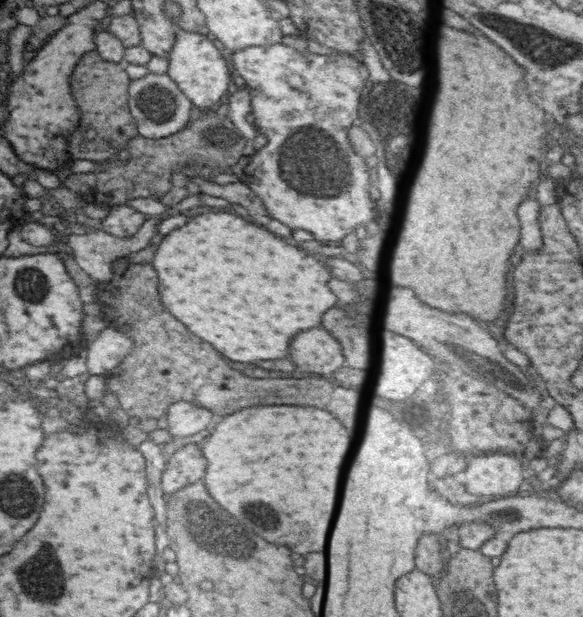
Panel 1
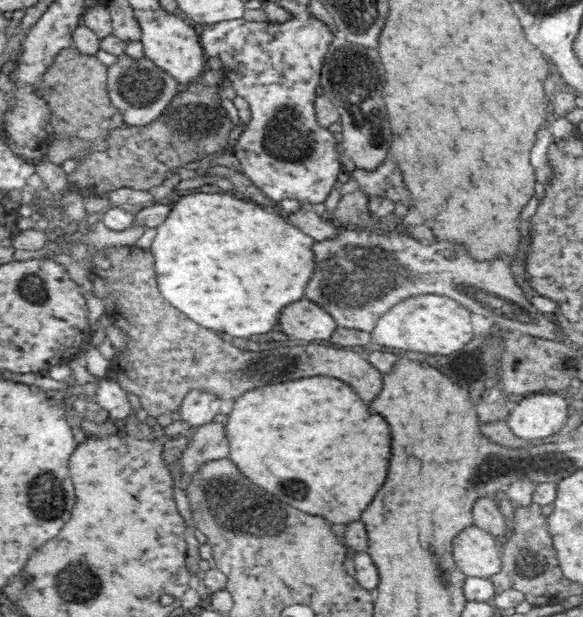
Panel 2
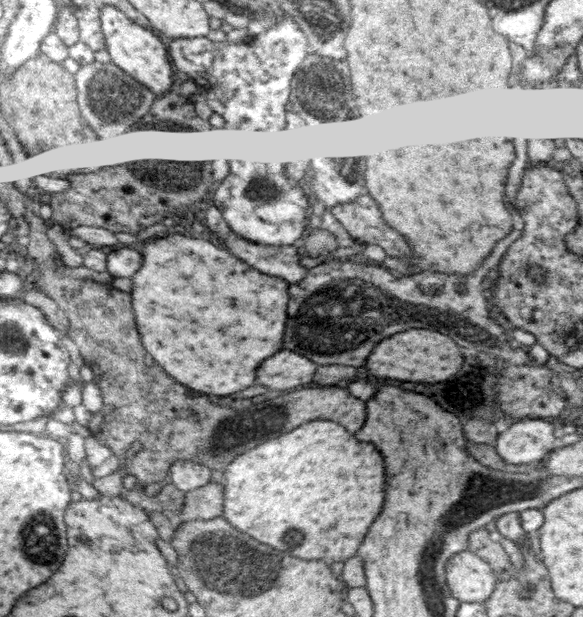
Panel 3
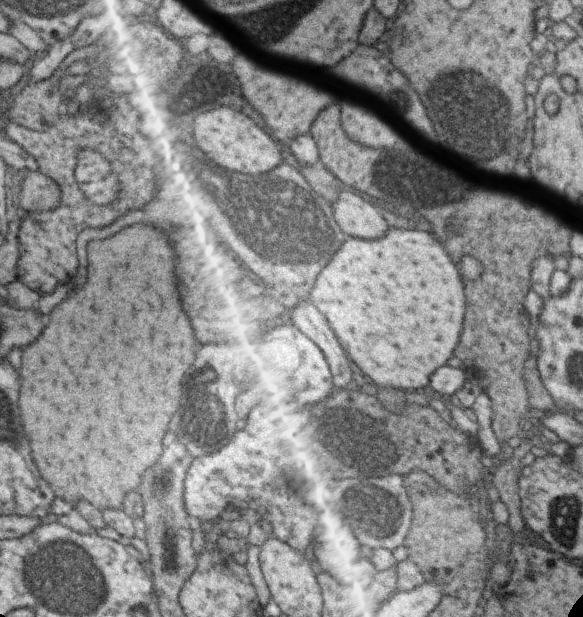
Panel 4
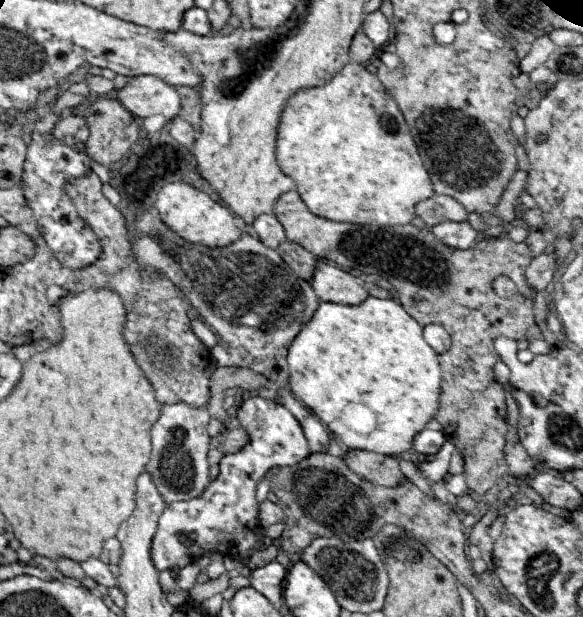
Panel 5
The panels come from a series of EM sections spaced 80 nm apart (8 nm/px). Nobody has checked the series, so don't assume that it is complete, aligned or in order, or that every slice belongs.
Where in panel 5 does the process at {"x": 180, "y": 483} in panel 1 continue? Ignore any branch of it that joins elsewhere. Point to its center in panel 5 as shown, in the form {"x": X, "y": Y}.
{"x": 431, "y": 211}

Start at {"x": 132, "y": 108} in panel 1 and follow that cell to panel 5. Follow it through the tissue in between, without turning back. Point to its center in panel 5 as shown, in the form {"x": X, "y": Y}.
{"x": 355, "y": 573}

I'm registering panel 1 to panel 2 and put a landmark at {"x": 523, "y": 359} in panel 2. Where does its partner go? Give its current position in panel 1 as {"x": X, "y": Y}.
{"x": 484, "y": 410}

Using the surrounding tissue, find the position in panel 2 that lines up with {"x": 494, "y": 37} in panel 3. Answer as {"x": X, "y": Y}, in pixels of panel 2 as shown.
{"x": 523, "y": 43}

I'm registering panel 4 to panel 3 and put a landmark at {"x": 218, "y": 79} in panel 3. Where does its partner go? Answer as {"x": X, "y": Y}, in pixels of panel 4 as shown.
{"x": 281, "y": 486}

